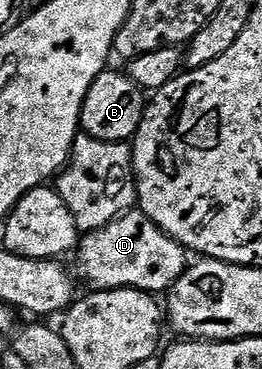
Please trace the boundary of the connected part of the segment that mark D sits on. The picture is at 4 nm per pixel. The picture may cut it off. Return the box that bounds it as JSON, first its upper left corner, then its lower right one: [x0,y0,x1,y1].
[77,211,188,295]

